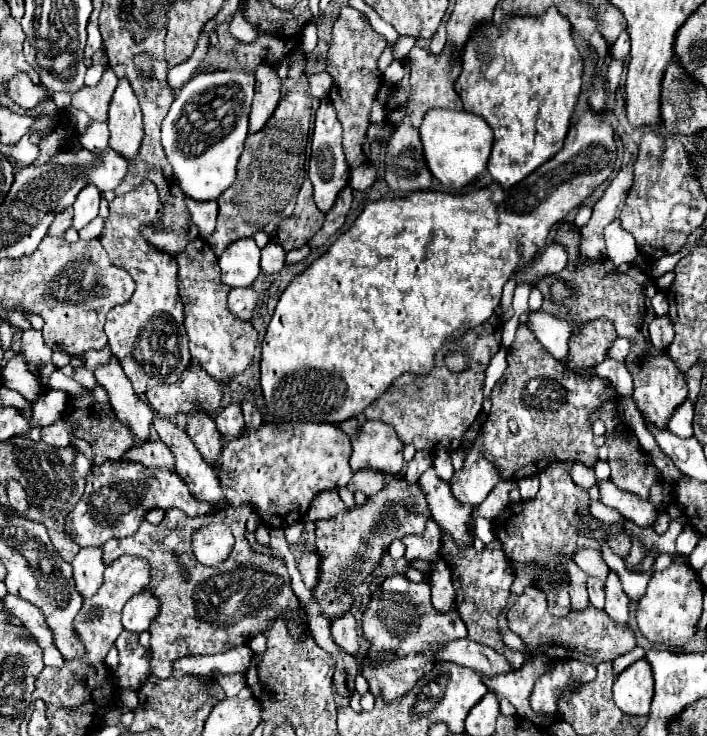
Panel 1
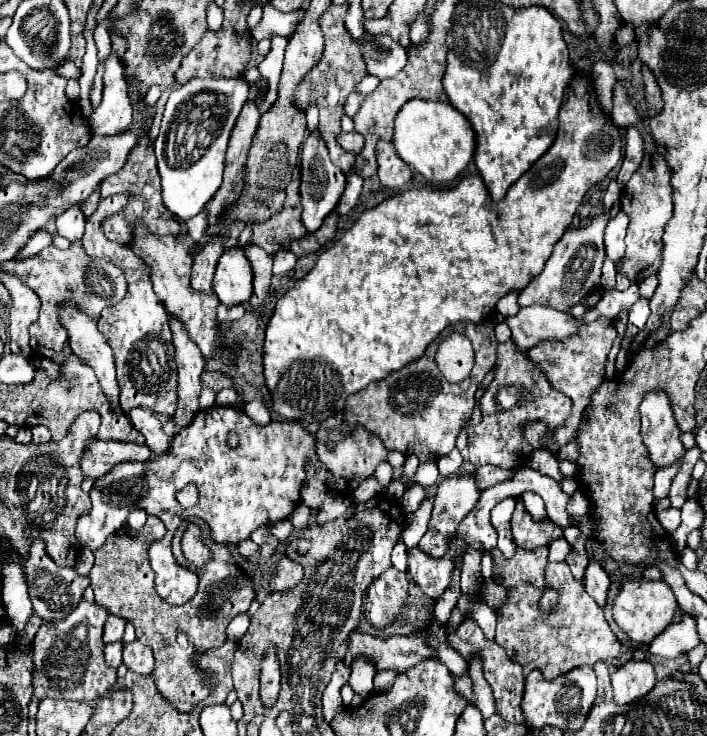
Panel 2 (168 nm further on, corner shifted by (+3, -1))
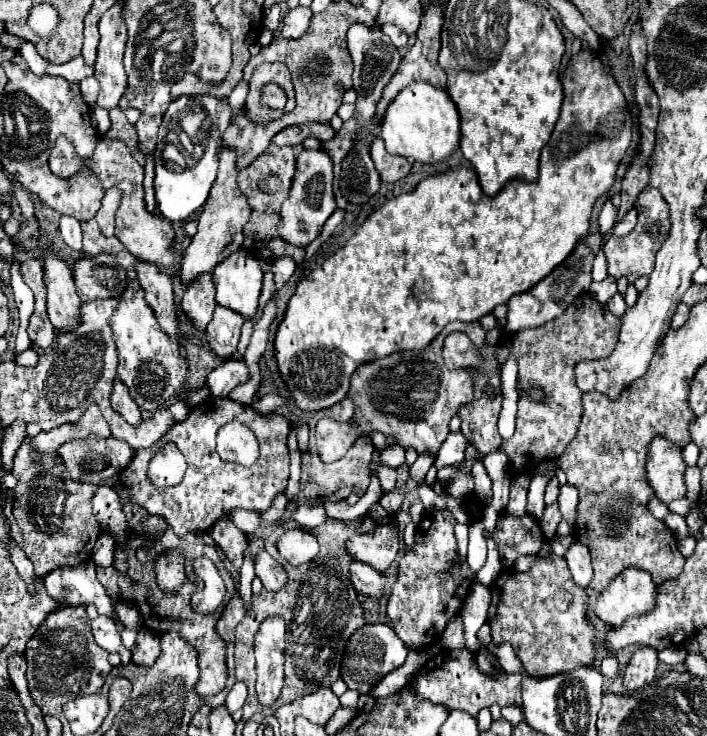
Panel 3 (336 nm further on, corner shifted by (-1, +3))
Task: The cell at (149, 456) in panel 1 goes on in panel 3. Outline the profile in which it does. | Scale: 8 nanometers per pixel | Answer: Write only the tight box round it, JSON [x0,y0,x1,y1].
[59,436,133,484]

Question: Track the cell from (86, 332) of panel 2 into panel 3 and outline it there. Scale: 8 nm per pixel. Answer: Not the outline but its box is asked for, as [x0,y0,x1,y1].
[43,256,81,330]

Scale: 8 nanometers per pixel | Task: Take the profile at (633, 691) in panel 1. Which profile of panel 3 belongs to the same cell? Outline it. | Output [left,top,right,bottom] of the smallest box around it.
[623,646,657,692]

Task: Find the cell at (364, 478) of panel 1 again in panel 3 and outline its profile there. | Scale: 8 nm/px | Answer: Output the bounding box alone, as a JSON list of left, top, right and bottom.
[369,458,397,492]

